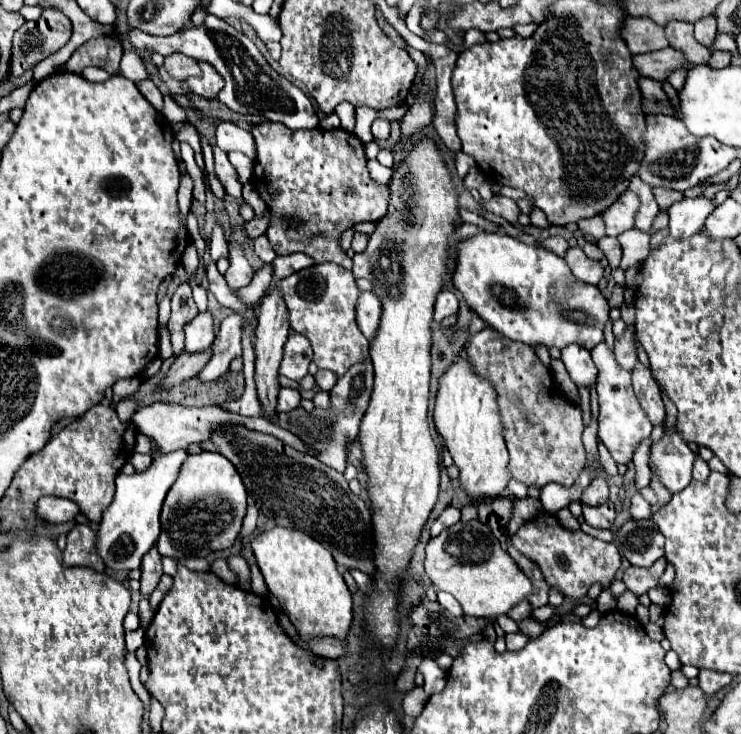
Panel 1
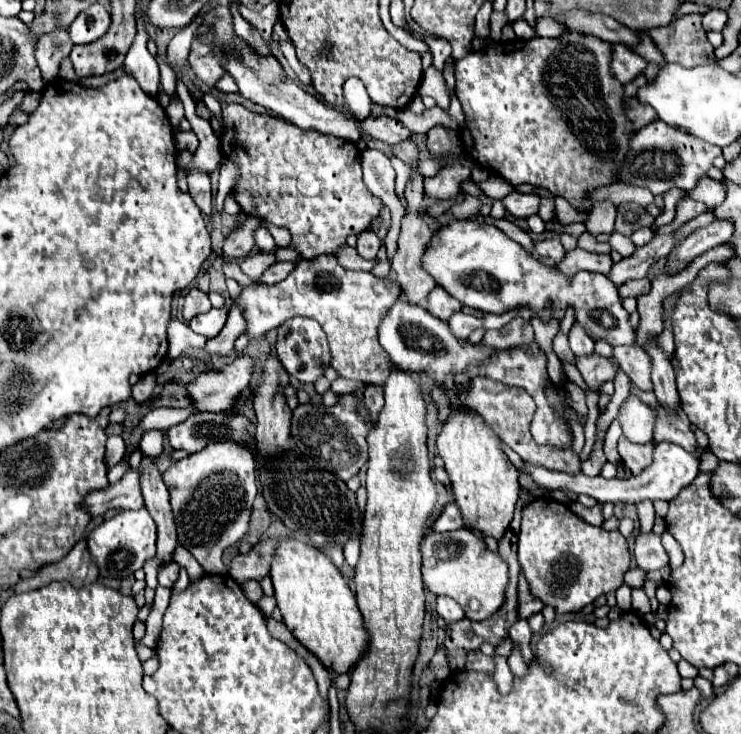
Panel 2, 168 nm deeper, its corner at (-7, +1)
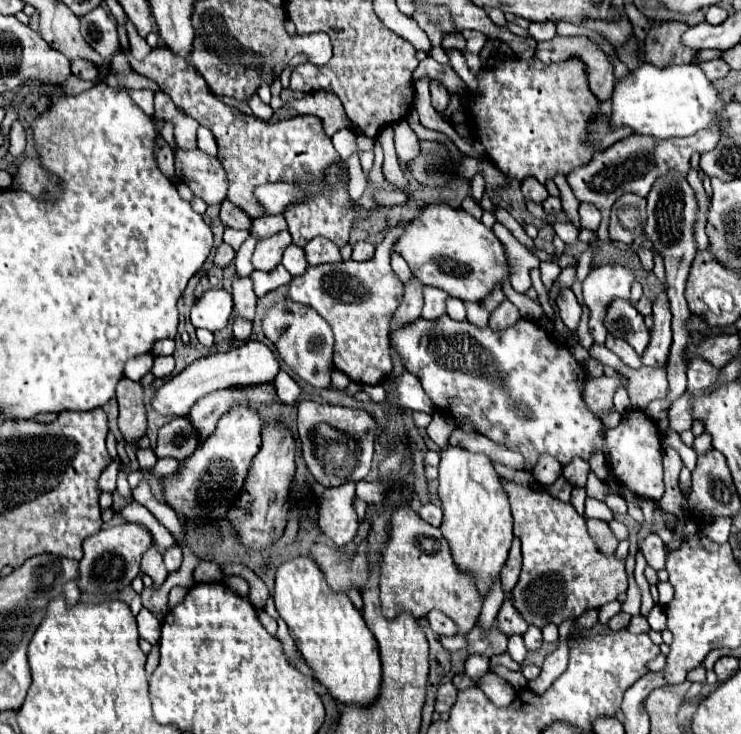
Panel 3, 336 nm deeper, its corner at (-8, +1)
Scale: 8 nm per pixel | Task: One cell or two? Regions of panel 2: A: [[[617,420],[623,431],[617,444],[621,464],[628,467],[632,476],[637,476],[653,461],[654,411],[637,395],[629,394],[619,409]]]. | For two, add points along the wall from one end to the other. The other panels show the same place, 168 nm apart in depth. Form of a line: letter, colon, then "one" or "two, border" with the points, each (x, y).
A: two, border (623, 437), (626, 436), (632, 442), (652, 442)

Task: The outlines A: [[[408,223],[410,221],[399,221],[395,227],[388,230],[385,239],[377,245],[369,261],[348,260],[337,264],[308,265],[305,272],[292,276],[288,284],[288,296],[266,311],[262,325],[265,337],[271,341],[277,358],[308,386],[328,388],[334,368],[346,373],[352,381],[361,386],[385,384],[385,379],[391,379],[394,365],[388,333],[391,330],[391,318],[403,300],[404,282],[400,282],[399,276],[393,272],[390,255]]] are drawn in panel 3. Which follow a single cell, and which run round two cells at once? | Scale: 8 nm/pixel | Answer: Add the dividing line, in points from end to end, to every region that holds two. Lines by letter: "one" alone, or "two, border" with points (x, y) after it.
A: two, border (286, 297), (295, 302), (310, 306), (329, 325), (333, 334), (332, 363), (334, 367)

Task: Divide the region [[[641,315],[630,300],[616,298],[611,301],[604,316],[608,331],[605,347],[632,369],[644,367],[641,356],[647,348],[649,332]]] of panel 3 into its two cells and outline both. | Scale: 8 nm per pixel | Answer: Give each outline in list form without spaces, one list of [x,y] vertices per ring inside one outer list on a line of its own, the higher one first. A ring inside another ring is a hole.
[[[616,298],[611,301],[604,316],[604,326],[608,335],[623,339],[635,349],[639,356],[647,348],[649,332],[641,315],[630,300]]]
[[[608,335],[604,344],[605,347],[607,347],[609,351],[612,351],[613,354],[617,355],[625,365],[636,370],[644,367],[641,356],[629,345],[629,342]]]

